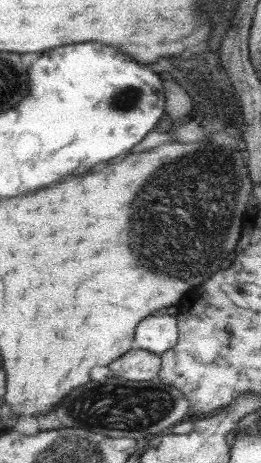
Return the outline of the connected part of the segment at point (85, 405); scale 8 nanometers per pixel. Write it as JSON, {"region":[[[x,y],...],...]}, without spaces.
{"region":[[[111,374],[105,382],[97,384],[89,380],[83,386],[73,389],[59,401],[57,407],[53,407],[53,411],[35,416],[35,420],[37,420],[39,431],[83,426],[91,432],[101,432],[109,438],[132,438],[141,445],[148,437],[159,435],[163,428],[169,428],[175,422],[181,422],[183,416],[190,416],[190,410],[187,408],[190,408],[190,404],[183,394],[173,386],[161,383],[157,376],[147,381],[131,382]]]}

